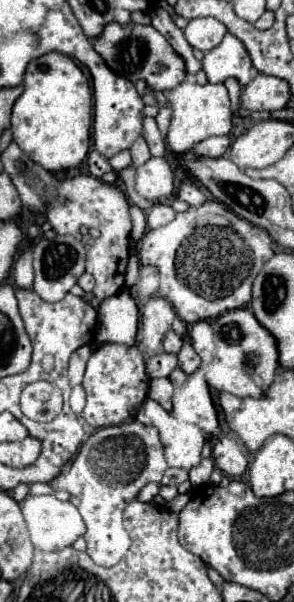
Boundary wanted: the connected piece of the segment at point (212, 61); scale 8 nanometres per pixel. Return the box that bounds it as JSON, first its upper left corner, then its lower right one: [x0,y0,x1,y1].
[202,32,252,86]

